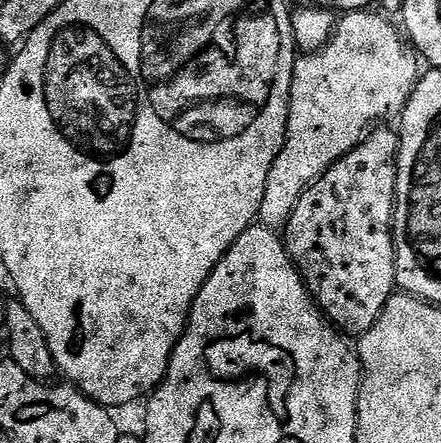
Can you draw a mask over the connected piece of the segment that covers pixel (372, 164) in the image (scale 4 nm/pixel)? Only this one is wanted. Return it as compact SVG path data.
M387 126L372 128L358 146L349 150L322 178L303 191L282 233L283 243L287 246L291 261L302 274L303 283L311 291L311 296L323 311L323 315L340 333L352 336L351 338L361 337L371 329L397 288L393 217L399 134L394 127L383 127Z

